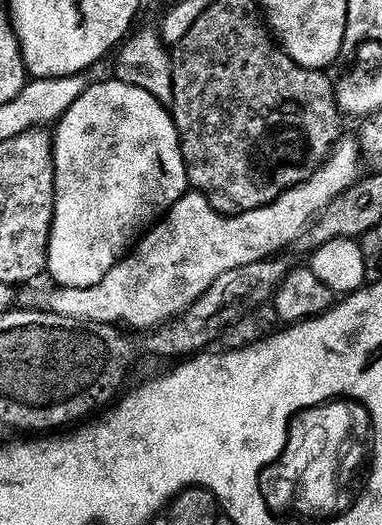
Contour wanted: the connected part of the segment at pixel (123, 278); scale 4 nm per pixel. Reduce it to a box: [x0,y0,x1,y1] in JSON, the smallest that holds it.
[18,139,365,329]

